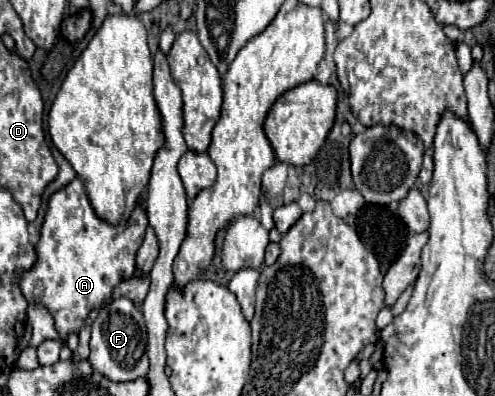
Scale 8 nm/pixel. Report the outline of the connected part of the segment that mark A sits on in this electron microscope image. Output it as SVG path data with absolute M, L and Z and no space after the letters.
M75 178L63 190L59 190L57 194L51 196L45 224L41 228L41 238L37 244L37 264L31 268L31 272L25 272L21 276L21 292L29 304L39 302L39 304L47 306L47 310L55 318L55 328L59 330L63 340L67 338L69 332L81 330L91 308L101 306L103 300L107 300L111 296L111 290L121 280L135 274L135 254L137 254L137 250L143 242L143 236L145 236L145 230L147 230L147 214L141 204L143 202L139 202L133 208L129 220L125 220L121 224L109 224L109 222L101 220L99 216L95 216L91 204L87 200L83 182L79 178Z

